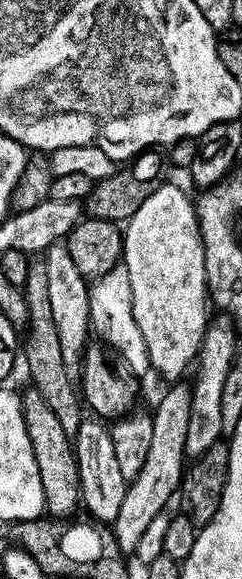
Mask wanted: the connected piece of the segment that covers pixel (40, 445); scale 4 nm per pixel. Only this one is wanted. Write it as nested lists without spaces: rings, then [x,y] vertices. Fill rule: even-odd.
[[[34,388],[22,391],[23,415],[25,416],[25,428],[29,432],[29,440],[33,444],[33,456],[37,460],[37,472],[41,476],[41,488],[43,489],[43,505],[46,513],[53,518],[70,519],[71,514],[81,506],[79,493],[79,465],[75,459],[75,447],[72,439],[61,428],[57,421],[57,415],[45,404],[41,392]]]

